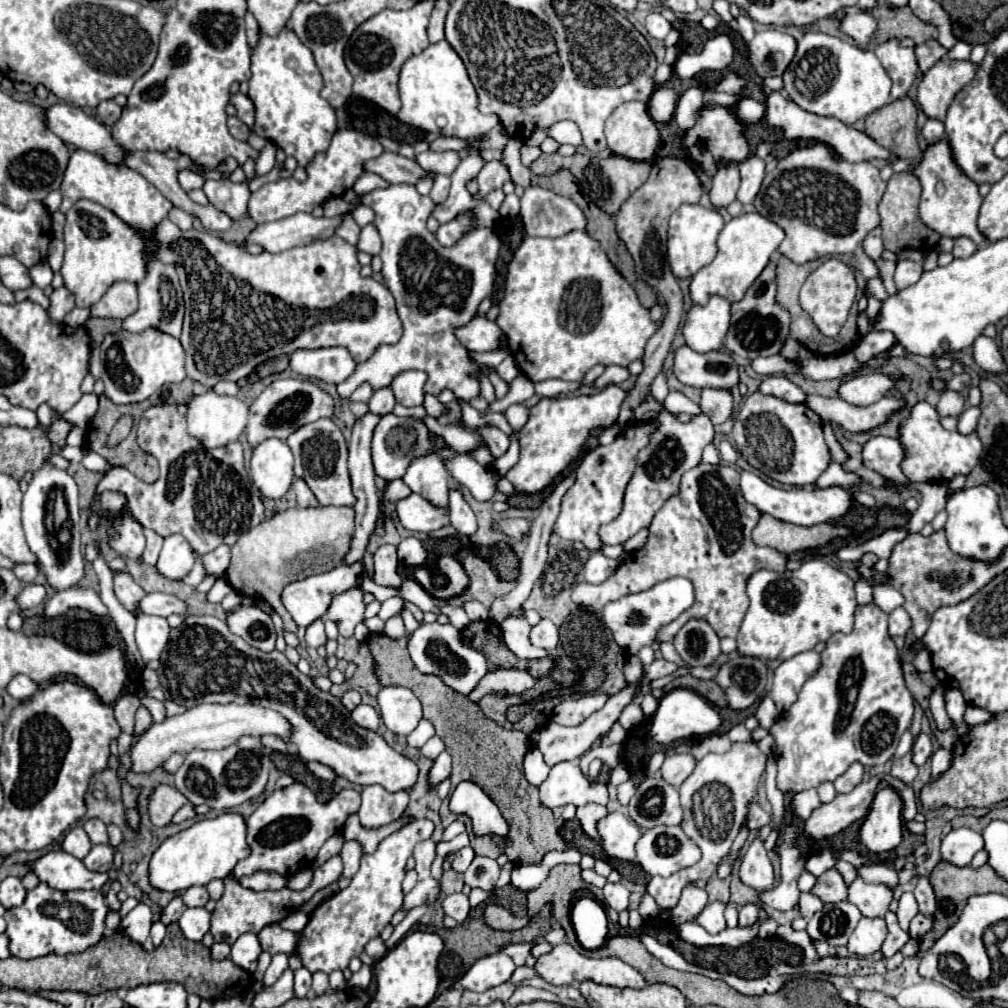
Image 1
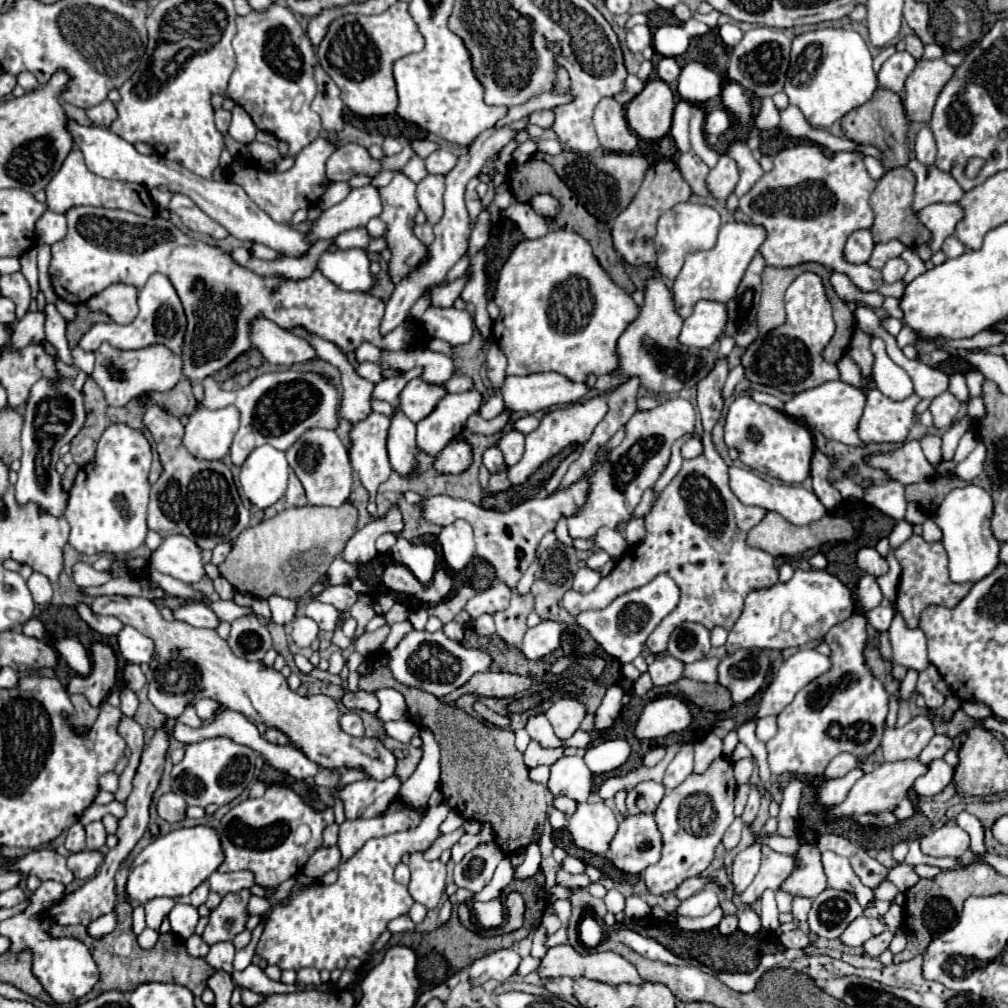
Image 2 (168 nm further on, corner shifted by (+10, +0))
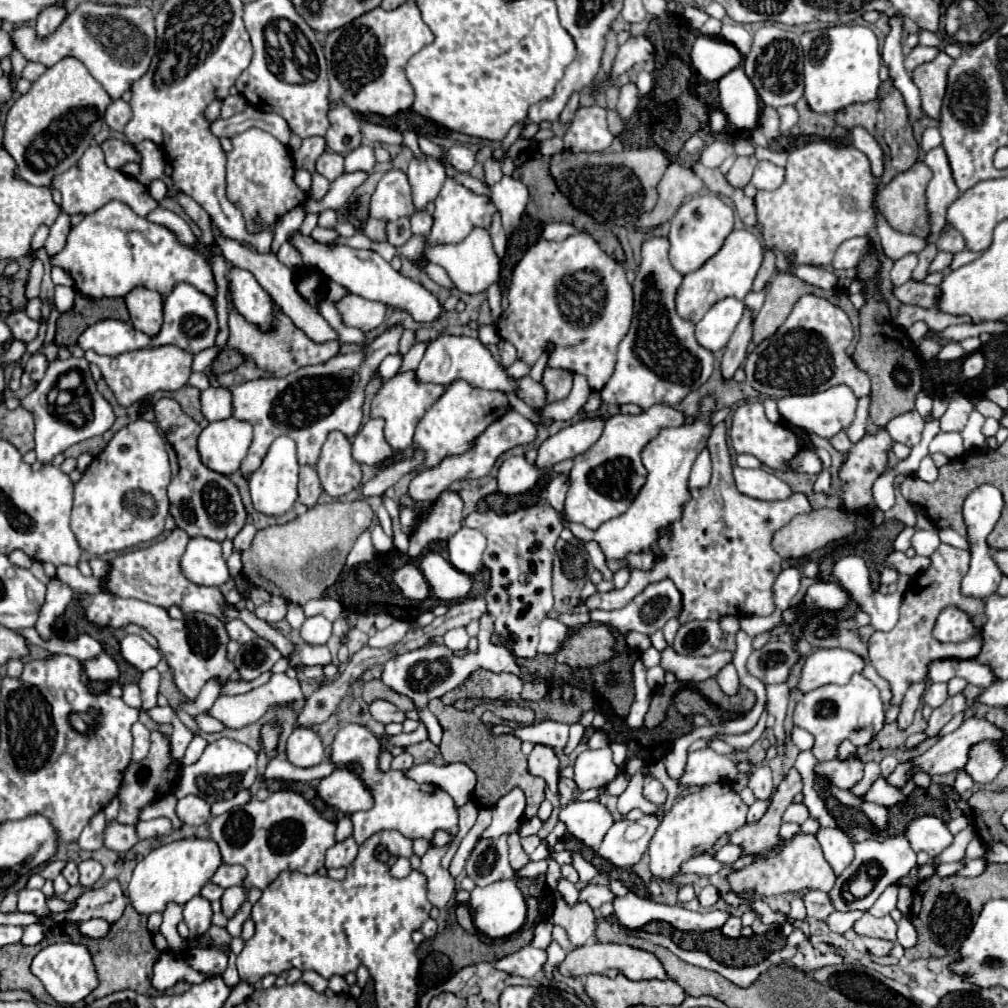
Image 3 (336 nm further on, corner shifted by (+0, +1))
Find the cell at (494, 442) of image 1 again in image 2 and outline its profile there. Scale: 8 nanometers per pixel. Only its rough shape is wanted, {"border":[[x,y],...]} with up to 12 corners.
{"border":[[488,446],[482,456],[482,464],[490,472],[504,470],[502,450]]}

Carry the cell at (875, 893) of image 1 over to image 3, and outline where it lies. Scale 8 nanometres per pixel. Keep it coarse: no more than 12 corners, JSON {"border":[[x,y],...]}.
{"border":[[838,827],[816,837],[826,861],[840,875],[854,859],[850,837]]}

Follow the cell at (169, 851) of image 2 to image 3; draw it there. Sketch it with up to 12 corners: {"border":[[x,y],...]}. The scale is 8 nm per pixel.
{"border":[[210,839],[162,845],[136,865],[130,903],[142,915],[184,905],[222,855]]}

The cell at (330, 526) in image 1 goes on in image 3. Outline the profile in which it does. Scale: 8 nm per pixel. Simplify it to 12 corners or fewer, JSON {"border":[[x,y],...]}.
{"border":[[364,499],[258,531],[242,575],[304,605],[372,525]]}

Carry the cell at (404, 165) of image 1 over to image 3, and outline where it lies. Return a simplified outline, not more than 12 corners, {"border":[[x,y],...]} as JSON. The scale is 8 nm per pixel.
{"border":[[326,151],[316,159],[316,171],[328,181],[344,173],[344,157]]}

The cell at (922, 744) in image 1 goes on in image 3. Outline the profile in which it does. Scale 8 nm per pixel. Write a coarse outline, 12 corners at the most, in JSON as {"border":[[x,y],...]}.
{"border":[[978,743],[964,771],[974,783],[990,783],[1006,767],[998,747]]}

